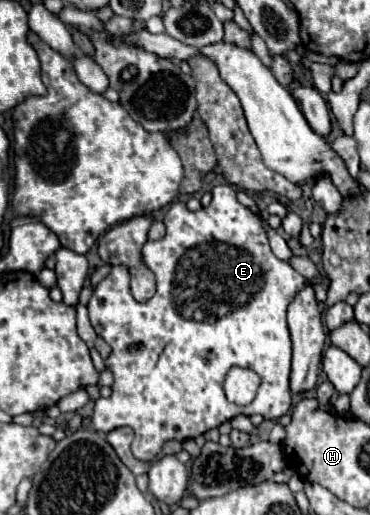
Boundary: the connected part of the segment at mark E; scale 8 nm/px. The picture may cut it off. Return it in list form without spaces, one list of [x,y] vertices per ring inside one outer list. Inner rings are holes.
[[[232,185],[214,187],[212,203],[200,211],[188,211],[184,201],[174,201],[164,215],[164,225],[166,235],[158,241],[146,241],[142,247],[142,261],[158,281],[156,295],[148,303],[130,299],[126,267],[116,265],[94,289],[88,303],[94,331],[112,347],[106,367],[114,373],[112,395],[108,399],[98,399],[94,405],[92,429],[110,433],[122,425],[132,427],[136,435],[132,453],[142,461],[152,461],[168,439],[192,439],[240,413],[260,413],[264,419],[272,421],[290,409],[292,343],[286,327],[286,309],[294,299],[294,293],[298,293],[298,289],[306,283],[300,273],[272,253],[260,219],[238,203],[236,189]],[[128,345],[140,347],[128,351]],[[236,365],[256,371],[262,379],[254,403],[246,407],[232,405],[222,389],[228,369]]]

